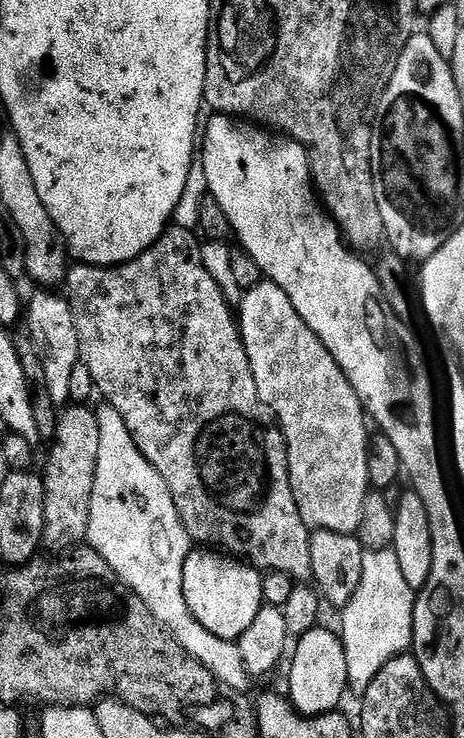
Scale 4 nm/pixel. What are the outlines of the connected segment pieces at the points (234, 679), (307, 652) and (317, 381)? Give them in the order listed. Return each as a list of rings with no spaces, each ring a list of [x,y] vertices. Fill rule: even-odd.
[[[107,406],[97,407],[98,422],[97,470],[90,498],[90,518],[87,543],[114,570],[124,584],[154,614],[154,618],[184,649],[192,655],[218,682],[237,690],[250,680],[244,669],[239,643],[223,640],[210,634],[190,614],[186,606],[182,574],[184,560],[193,551],[193,541],[182,526],[174,498],[168,493],[166,482],[154,466],[138,450],[122,414]]]
[[[317,626],[311,628],[305,636],[299,637],[295,644],[290,652],[292,665],[288,668],[288,692],[286,691],[292,707],[304,716],[321,716],[337,711],[341,707],[340,699],[348,692],[343,640],[335,631],[327,632],[323,626]]]
[[[261,282],[247,289],[238,309],[240,337],[250,362],[259,403],[263,407],[265,404],[280,423],[278,431],[284,437],[284,450],[288,455],[288,482],[296,499],[298,514],[312,530],[321,528],[347,536],[359,533],[364,498],[370,491],[366,475],[370,424],[358,394],[354,394],[354,386],[350,386],[338,362],[334,362],[314,330],[302,322],[277,284]]]

